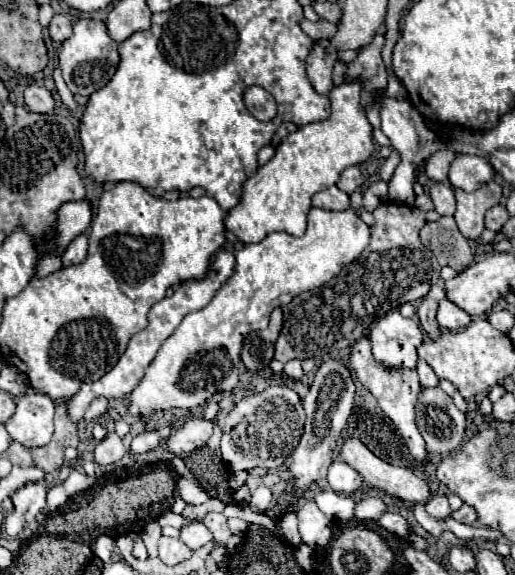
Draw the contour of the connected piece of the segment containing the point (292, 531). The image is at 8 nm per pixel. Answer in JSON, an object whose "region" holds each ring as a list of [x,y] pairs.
{"region":[[[286,513],[286,515],[282,517],[280,527],[282,527],[284,537],[286,537],[286,539],[288,539],[292,545],[300,545],[300,543],[302,543],[302,537],[300,537],[300,533],[298,533],[298,521],[296,521],[296,513]]]}

